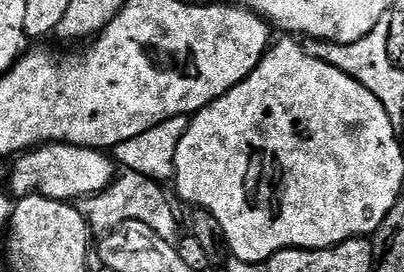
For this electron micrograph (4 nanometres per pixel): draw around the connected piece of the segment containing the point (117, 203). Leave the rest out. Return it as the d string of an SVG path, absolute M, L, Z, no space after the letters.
M122 170L106 190L98 195L78 200L75 206L94 234L109 234L127 220L137 220L143 221L145 225L154 229L159 237L163 237L163 241L176 244L179 239L177 215L173 212L173 207L169 204L169 199L161 187L164 186L158 180L148 179L143 173Z

